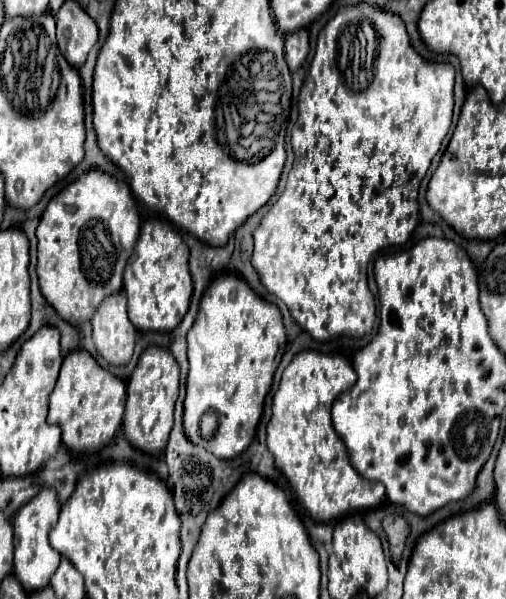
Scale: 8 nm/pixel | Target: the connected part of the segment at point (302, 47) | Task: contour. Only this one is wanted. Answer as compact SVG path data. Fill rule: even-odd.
M297 30L285 36L285 60L291 72L295 72L305 62L307 54L309 54L309 32L307 30Z

